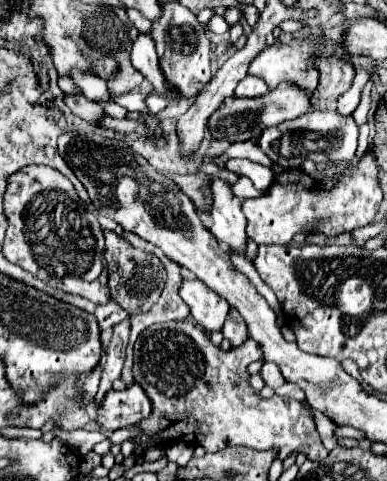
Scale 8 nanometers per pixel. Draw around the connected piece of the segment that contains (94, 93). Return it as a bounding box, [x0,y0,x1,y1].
[71,71,111,101]

